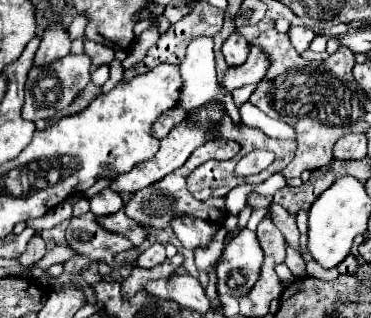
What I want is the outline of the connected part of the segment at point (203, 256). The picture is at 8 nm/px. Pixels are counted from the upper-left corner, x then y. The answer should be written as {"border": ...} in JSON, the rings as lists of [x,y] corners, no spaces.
{"border":[[[220,227],[208,249],[204,249],[204,251],[198,249],[198,251],[194,253],[194,255],[196,255],[196,267],[198,267],[198,271],[202,271],[202,273],[208,275],[210,269],[218,263],[220,253],[222,253],[222,247],[224,247],[224,237],[226,237],[226,229]]]}

